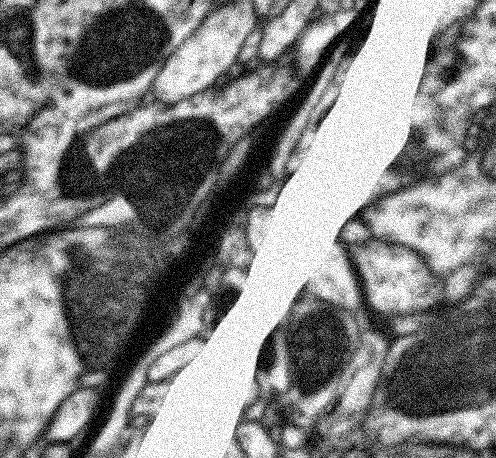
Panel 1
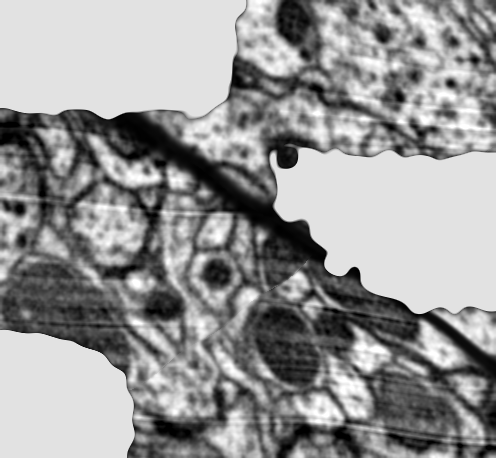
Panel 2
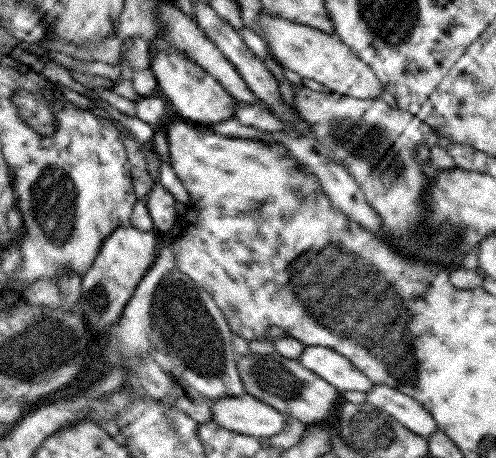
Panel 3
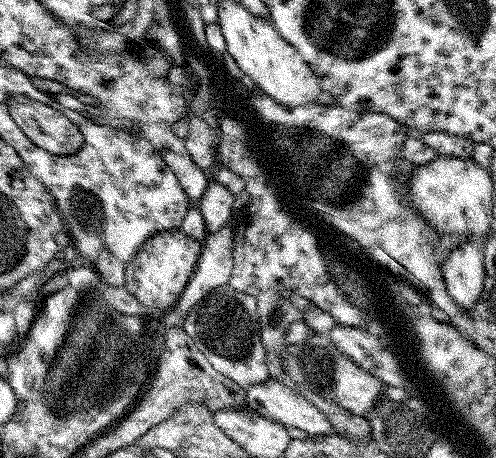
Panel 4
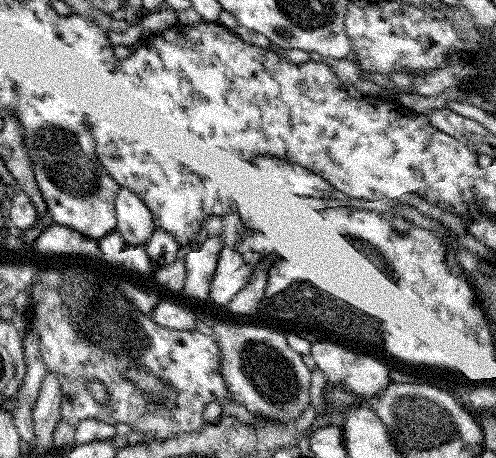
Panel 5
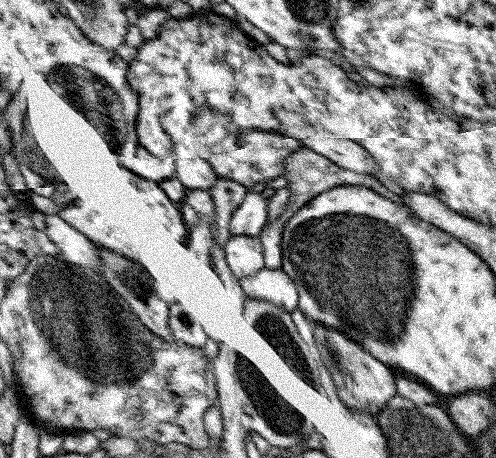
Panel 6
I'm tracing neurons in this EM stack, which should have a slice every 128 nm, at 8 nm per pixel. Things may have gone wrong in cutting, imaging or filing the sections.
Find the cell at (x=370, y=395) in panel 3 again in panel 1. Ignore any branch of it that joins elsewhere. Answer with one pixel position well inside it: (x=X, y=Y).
(x=76, y=410)

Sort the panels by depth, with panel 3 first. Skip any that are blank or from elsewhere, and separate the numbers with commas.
3, 4, 1, 2, 6, 5

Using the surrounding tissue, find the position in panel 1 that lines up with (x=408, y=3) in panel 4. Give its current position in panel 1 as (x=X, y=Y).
(x=61, y=32)

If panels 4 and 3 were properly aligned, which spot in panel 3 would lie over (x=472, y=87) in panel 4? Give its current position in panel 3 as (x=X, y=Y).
(x=491, y=102)

